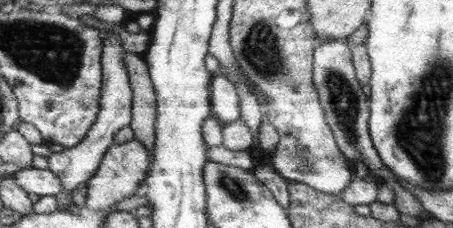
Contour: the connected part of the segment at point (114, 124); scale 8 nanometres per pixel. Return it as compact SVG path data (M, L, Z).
M109 30L106 37L102 37L102 97L99 99L98 117L78 146L53 149L50 156L47 157L48 169L56 174L60 186L62 186L62 189L54 195L56 210L68 210L69 203L72 202L71 191L90 179L90 176L100 165L104 152L113 144L114 133L124 125L129 125L131 120L131 89L128 83L128 74L126 74L126 66L122 62L124 51L121 39L114 30Z

